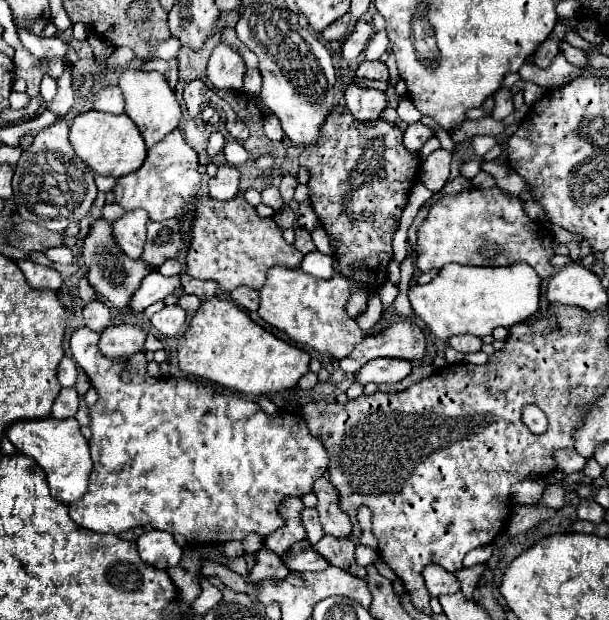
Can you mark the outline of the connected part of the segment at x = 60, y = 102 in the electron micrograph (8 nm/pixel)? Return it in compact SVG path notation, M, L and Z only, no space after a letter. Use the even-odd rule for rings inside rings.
M66 69L64 73L57 79L57 94L50 102L45 102L40 94L40 87L38 87L38 100L44 103L49 111L55 114L66 114L74 105L76 93L72 88L72 76L70 70Z

